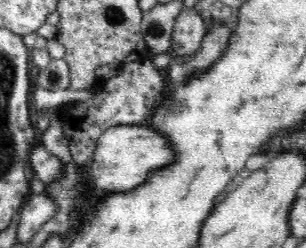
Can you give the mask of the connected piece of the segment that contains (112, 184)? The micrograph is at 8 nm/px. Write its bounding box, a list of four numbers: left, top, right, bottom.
[89,124,176,194]

